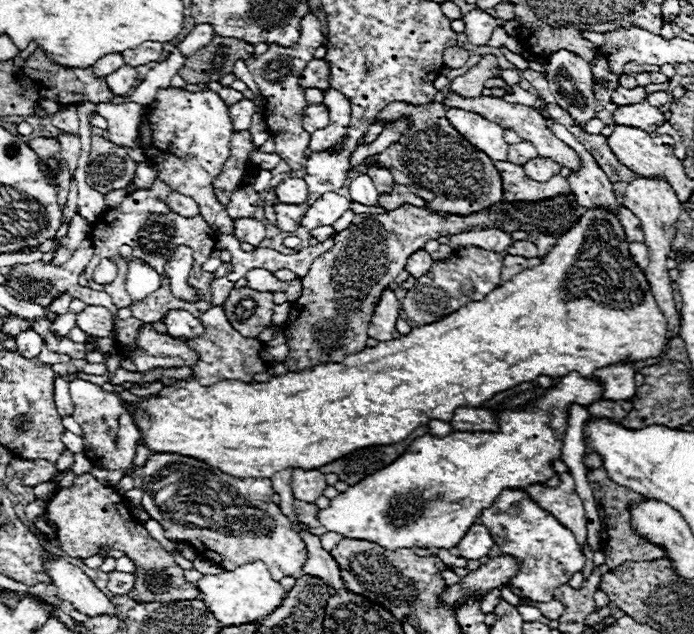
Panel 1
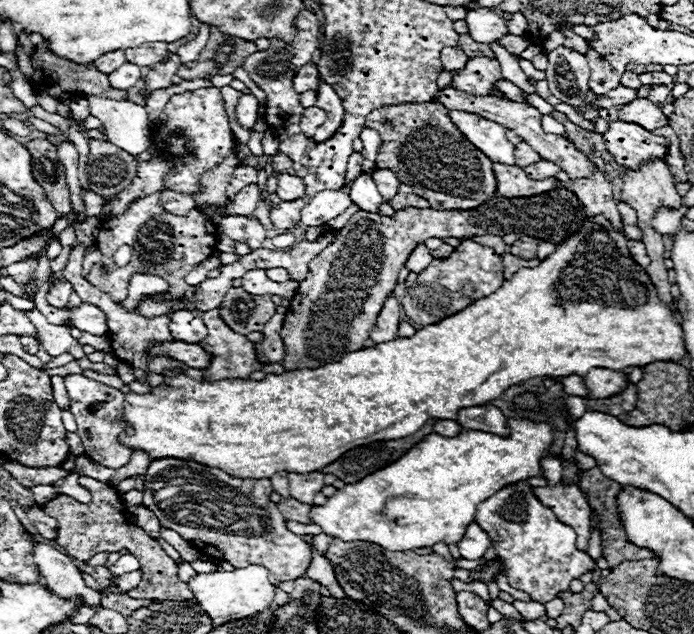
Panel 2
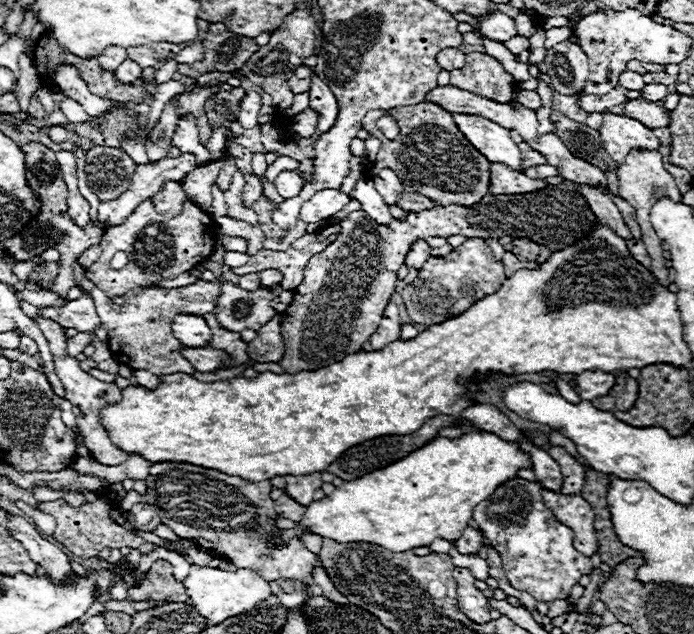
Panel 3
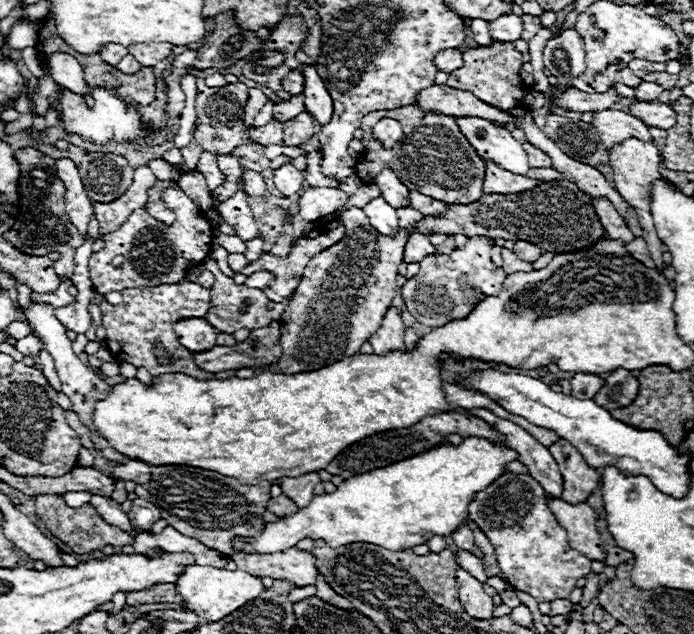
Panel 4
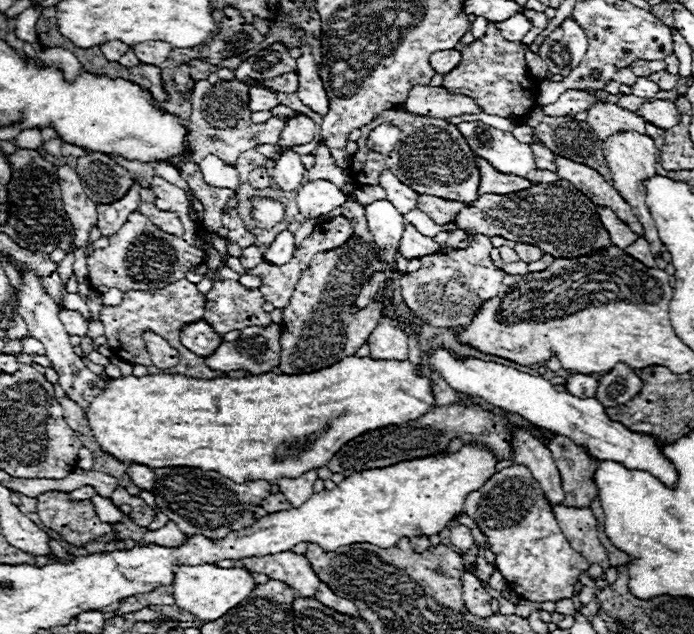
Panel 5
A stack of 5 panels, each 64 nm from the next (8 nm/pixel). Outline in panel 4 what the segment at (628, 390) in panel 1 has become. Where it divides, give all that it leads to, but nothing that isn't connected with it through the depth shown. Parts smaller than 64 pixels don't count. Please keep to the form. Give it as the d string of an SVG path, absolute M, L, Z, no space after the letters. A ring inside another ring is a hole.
M576 374L572 380L570 380L570 386L572 386L572 396L578 396L578 398L592 398L600 388L602 388L604 380L596 374Z

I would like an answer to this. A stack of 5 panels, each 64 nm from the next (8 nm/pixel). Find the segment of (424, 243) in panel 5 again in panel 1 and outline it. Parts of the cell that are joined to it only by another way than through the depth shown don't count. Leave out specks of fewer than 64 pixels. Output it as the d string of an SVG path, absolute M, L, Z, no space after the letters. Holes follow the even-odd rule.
M420 248L418 252L414 252L414 256L410 256L410 260L406 262L406 272L412 274L414 278L422 276L422 272L428 272L430 270L430 264L432 264L432 256Z

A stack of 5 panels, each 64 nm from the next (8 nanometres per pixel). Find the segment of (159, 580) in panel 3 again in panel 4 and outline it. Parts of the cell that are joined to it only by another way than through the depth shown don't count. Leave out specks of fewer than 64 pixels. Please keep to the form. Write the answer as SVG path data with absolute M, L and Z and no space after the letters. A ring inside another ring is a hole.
M156 584L154 588L148 588L146 592L130 592L126 594L128 606L138 604L156 604L156 602L172 602L180 604L180 596L176 594L176 584Z

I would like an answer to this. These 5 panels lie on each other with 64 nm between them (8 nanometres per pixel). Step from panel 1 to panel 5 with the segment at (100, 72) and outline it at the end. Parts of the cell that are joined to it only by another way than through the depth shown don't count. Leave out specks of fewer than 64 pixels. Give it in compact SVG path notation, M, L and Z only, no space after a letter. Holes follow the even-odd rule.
M110 40L110 42L102 44L100 50L102 50L102 54L106 56L106 60L120 60L120 56L126 54L128 46L126 46L124 42L120 42L120 40Z

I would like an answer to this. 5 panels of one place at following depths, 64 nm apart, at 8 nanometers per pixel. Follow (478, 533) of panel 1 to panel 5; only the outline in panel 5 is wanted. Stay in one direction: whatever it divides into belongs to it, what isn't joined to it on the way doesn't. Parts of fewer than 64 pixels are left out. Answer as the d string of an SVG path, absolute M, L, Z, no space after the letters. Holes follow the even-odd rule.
M456 524L450 528L450 542L460 550L460 552L466 552L474 546L474 538L470 534L470 528L462 526L462 524Z

